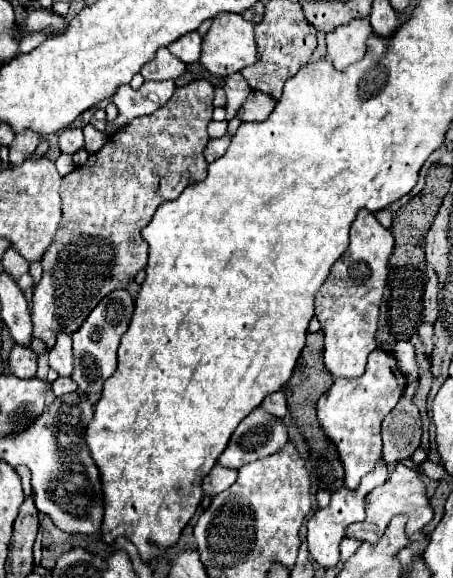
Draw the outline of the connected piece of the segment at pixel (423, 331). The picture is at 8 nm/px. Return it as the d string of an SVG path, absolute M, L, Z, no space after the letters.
M422 323L422 325L420 325L420 329L418 329L418 335L422 337L422 343L424 343L426 353L430 353L430 349L432 349L432 335L434 335L434 327L432 327L432 325L428 325L428 323Z

